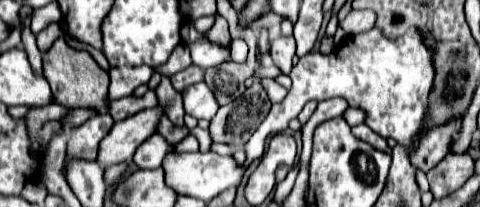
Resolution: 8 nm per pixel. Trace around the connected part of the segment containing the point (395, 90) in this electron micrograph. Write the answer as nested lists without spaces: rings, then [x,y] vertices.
[[[371,28],[365,34],[349,36],[333,54],[309,52],[299,58],[289,76],[293,80],[289,94],[283,102],[271,106],[269,116],[243,146],[247,154],[243,162],[245,170],[253,160],[263,156],[267,138],[285,132],[287,124],[297,118],[309,100],[321,102],[327,98],[345,98],[351,108],[365,110],[365,124],[379,136],[391,136],[401,144],[409,144],[409,138],[421,132],[421,118],[425,116],[425,102],[433,84],[433,64],[421,32],[409,30],[397,40],[387,40],[377,28]]]

